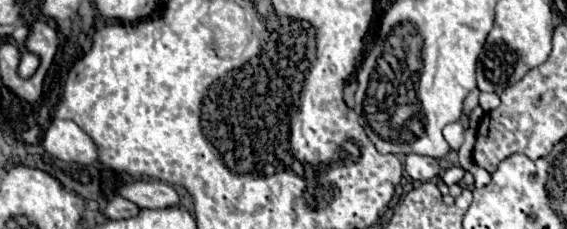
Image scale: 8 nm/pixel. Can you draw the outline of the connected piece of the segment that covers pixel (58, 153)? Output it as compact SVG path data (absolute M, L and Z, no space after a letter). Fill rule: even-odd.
M54 118L44 134L44 148L48 154L64 162L90 164L98 158L92 138L72 120Z

